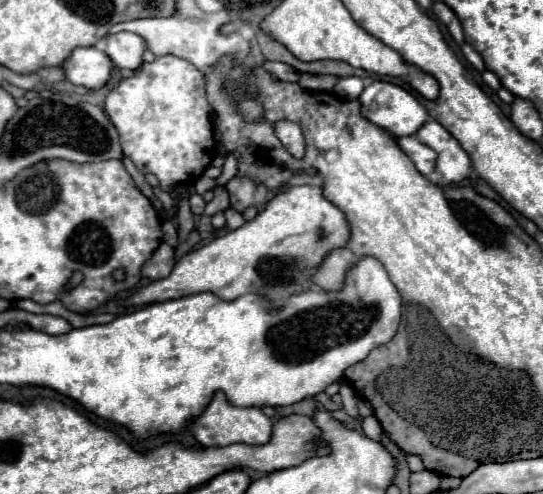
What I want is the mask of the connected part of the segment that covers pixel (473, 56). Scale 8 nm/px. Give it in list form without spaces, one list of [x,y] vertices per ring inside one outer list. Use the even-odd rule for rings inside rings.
[[[464,44],[462,46],[462,54],[466,56],[466,60],[478,70],[478,72],[484,72],[484,62],[482,62],[482,56],[470,46],[470,44]]]

